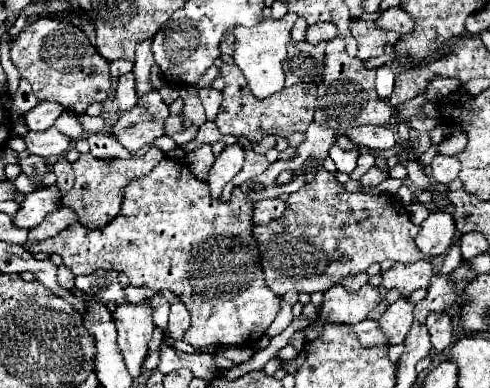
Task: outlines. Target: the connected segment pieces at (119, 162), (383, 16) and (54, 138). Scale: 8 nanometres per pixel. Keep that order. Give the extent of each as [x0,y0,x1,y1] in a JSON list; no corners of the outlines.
[[62,149,164,229],[374,7,414,35],[24,127,70,157]]

